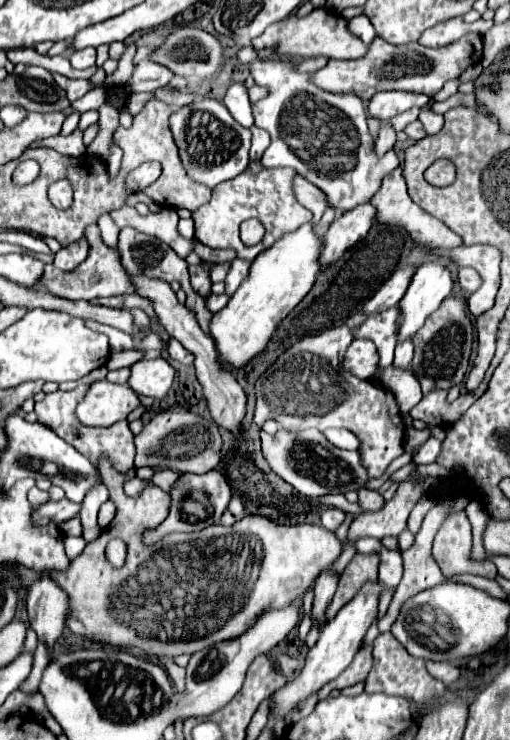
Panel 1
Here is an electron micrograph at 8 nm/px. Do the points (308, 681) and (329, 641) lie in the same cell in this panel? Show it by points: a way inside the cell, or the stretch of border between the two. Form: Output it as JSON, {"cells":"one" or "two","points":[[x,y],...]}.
{"cells":"one","points":[[318,656]]}

